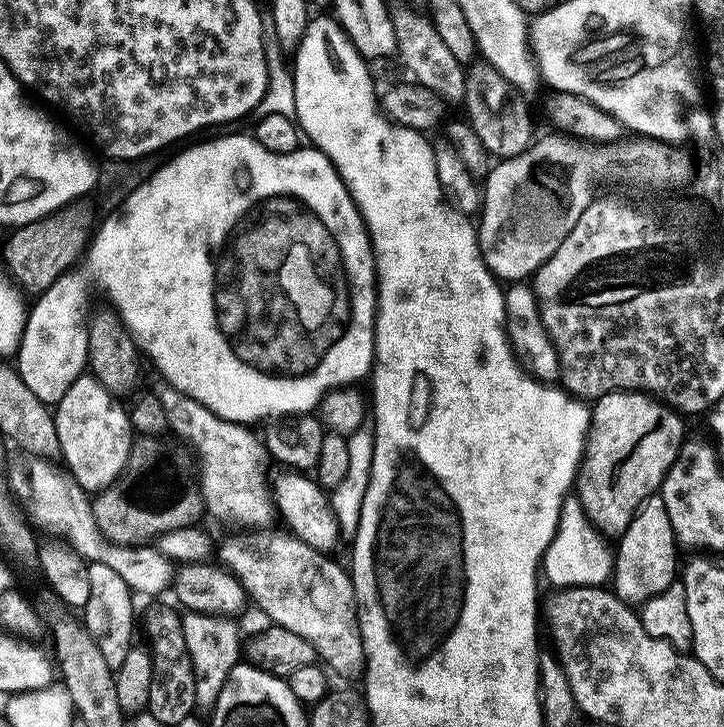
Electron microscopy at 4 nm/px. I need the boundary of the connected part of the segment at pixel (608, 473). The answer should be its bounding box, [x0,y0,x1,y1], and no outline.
[574,390,686,538]

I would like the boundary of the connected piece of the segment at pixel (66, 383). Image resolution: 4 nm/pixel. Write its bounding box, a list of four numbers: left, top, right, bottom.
[18,274,88,406]

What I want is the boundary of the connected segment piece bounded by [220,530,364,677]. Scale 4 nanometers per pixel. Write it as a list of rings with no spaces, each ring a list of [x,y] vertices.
[[[284,530],[232,536],[221,546],[220,556],[223,567],[239,578],[251,603],[253,600],[275,627],[306,638],[333,673],[356,677],[363,673],[364,643],[356,615],[356,591],[345,565],[343,568],[331,560],[331,555],[314,550],[314,546]]]

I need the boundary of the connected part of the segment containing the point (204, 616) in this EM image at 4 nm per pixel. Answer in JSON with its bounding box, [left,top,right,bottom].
[180,611,241,710]

